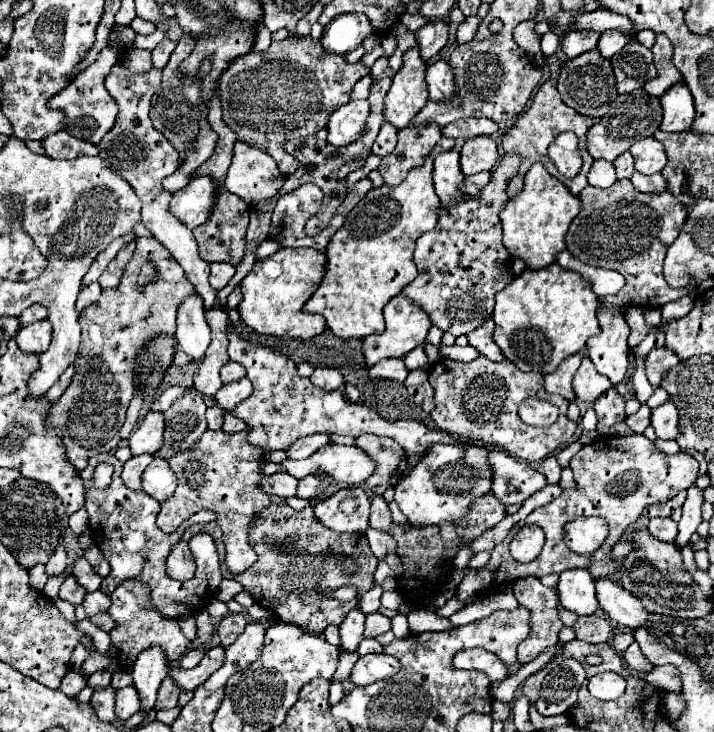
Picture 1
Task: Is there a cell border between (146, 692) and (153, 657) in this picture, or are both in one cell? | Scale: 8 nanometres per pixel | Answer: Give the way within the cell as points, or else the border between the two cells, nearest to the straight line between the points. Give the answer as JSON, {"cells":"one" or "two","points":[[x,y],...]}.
{"cells":"one","points":[[144,681]]}

